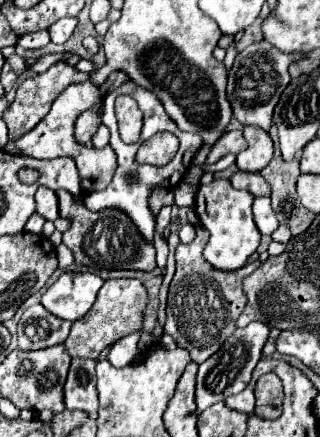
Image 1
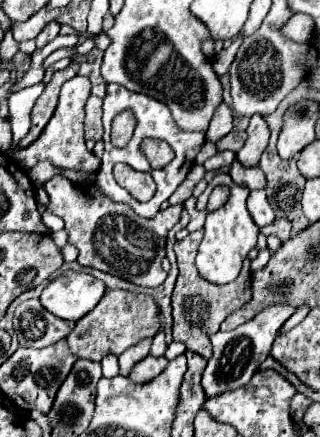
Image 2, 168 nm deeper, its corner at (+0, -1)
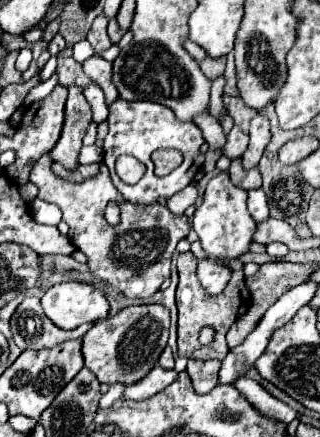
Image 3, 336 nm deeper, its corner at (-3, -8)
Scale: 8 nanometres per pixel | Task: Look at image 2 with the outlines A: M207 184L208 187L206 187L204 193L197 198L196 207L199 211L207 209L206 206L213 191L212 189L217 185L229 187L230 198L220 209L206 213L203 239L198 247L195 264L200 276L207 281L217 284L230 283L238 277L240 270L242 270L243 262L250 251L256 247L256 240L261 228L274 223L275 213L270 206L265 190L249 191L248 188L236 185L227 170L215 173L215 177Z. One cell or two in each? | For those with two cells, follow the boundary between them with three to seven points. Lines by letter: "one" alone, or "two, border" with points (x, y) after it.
A: two, border (249, 191), (246, 207), (253, 222), (260, 228)

